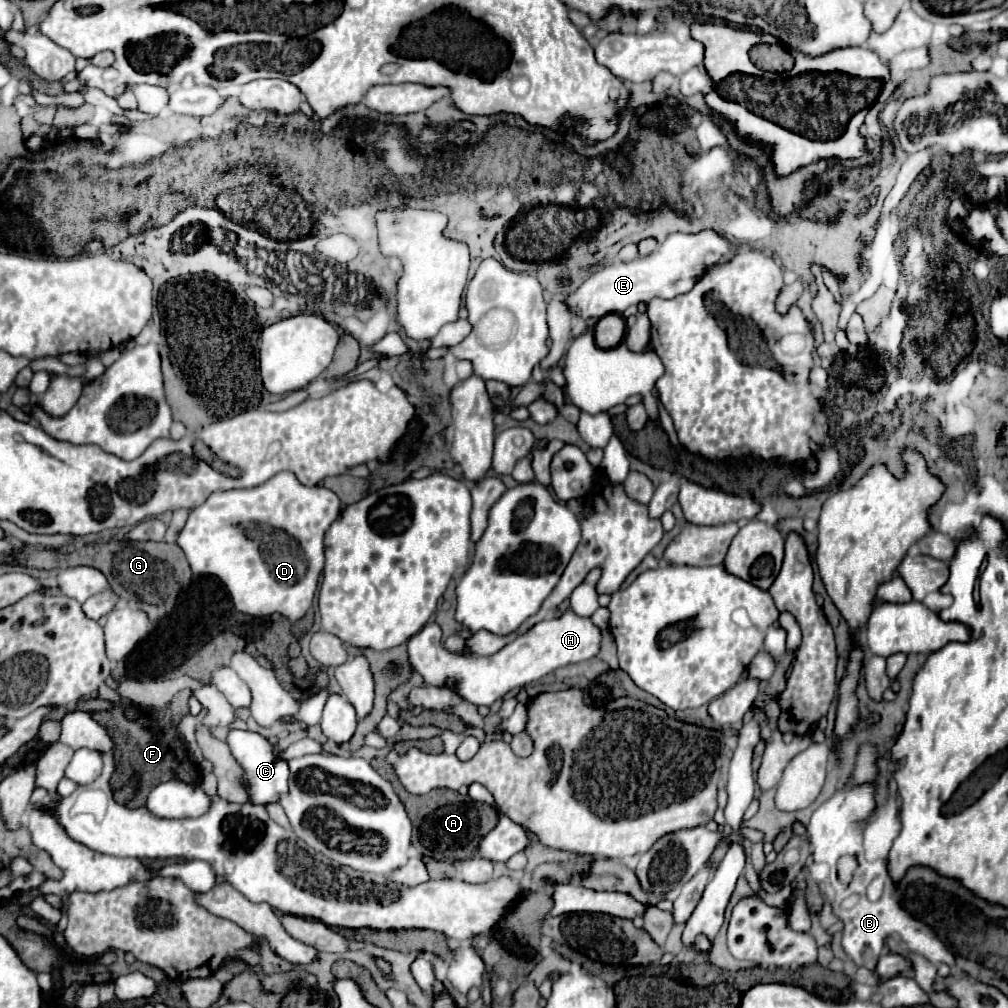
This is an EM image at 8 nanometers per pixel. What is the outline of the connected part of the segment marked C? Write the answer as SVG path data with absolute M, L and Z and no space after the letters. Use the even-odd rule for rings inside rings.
M229 728L229 732L227 732L227 746L229 746L233 758L243 768L243 780L245 780L243 786L245 786L245 790L249 794L249 802L251 804L267 806L267 804L279 802L279 798L289 792L289 786L287 786L289 766L287 766L287 760L281 756L277 744L273 744L271 740L267 740L259 732Z

